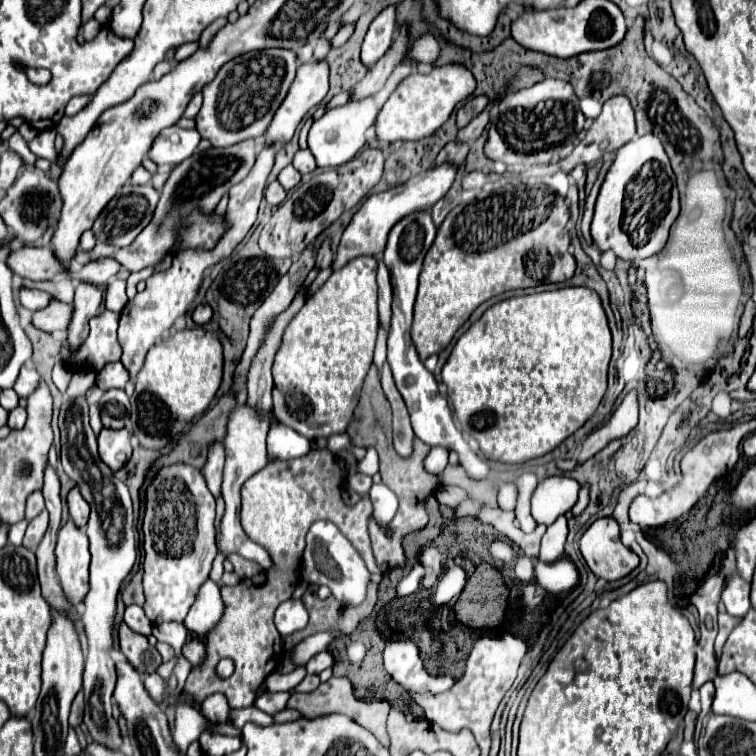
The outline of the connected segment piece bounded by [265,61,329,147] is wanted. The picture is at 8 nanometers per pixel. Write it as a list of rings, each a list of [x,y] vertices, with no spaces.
[[[325,61],[321,63],[305,63],[305,65],[299,65],[297,67],[297,75],[295,75],[295,81],[285,97],[285,101],[279,105],[269,129],[265,131],[265,145],[287,145],[291,139],[293,139],[293,133],[297,129],[297,125],[301,123],[301,119],[309,113],[309,109],[317,107],[323,97],[327,95],[329,91],[329,67]]]

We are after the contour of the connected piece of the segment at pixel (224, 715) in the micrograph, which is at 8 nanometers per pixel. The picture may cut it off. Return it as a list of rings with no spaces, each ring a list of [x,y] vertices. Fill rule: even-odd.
[[[214,693],[206,697],[200,704],[200,712],[207,717],[211,723],[227,722],[230,707],[227,698],[221,693]]]

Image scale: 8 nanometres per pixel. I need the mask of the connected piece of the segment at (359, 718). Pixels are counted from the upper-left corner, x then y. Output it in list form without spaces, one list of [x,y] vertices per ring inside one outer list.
[[[331,677],[327,683],[321,683],[311,693],[291,693],[289,707],[297,709],[305,717],[317,717],[317,715],[327,715],[327,713],[343,713],[343,715],[351,717],[353,721],[357,721],[359,725],[363,725],[365,729],[369,729],[381,741],[381,745],[389,747],[389,735],[385,731],[387,713],[389,713],[389,707],[391,707],[389,701],[385,701],[385,699],[381,699],[381,701],[363,701],[363,699],[355,697],[353,689],[351,689],[351,683],[345,677]]]

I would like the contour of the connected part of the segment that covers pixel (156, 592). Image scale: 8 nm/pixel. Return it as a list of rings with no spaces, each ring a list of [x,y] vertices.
[[[173,465],[161,469],[147,487],[147,509],[143,519],[145,563],[143,589],[145,613],[153,625],[165,621],[183,623],[195,601],[197,589],[209,577],[215,559],[215,497],[205,485],[199,469],[189,465]]]

